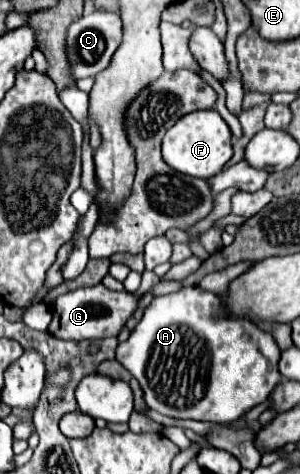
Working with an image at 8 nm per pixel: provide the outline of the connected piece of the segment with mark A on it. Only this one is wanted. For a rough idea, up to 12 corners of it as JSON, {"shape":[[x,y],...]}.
{"shape":[[155,297],[117,361],[149,409],[233,423],[279,383],[275,339]]}

